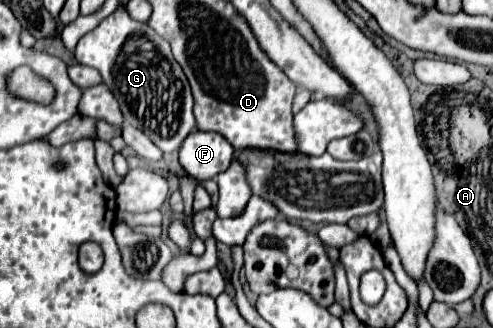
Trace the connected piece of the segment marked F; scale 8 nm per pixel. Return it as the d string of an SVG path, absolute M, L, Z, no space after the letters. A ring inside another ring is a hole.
M195 130L185 138L179 150L179 164L183 166L185 174L197 182L211 180L227 170L231 158L233 148L229 148L229 142L217 132Z

